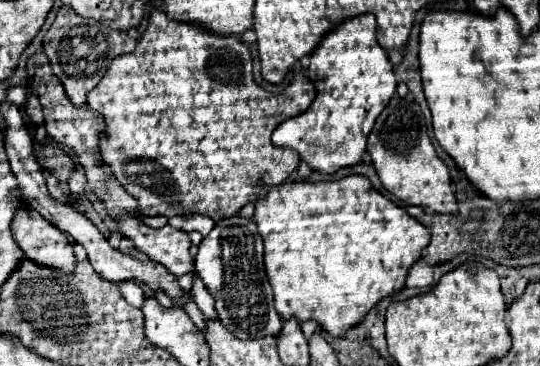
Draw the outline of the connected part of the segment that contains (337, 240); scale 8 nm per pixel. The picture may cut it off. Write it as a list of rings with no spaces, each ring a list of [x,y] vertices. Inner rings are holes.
[[[348,175],[340,181],[320,181],[320,183],[312,183],[312,181],[294,181],[294,183],[282,183],[276,187],[268,187],[266,189],[266,197],[256,201],[256,213],[254,219],[258,223],[258,231],[264,239],[264,265],[266,265],[266,275],[268,281],[274,289],[274,301],[276,301],[276,311],[282,319],[290,319],[294,317],[298,323],[310,321],[314,319],[316,323],[320,323],[320,327],[324,331],[328,331],[332,337],[342,337],[346,335],[346,331],[358,323],[362,323],[362,319],[366,317],[366,313],[384,297],[390,297],[392,293],[404,289],[406,283],[406,275],[410,271],[410,267],[420,259],[422,249],[428,247],[430,243],[430,231],[418,223],[414,217],[410,217],[402,207],[396,207],[392,201],[388,201],[384,195],[380,195],[372,183],[362,177],[362,175]]]

